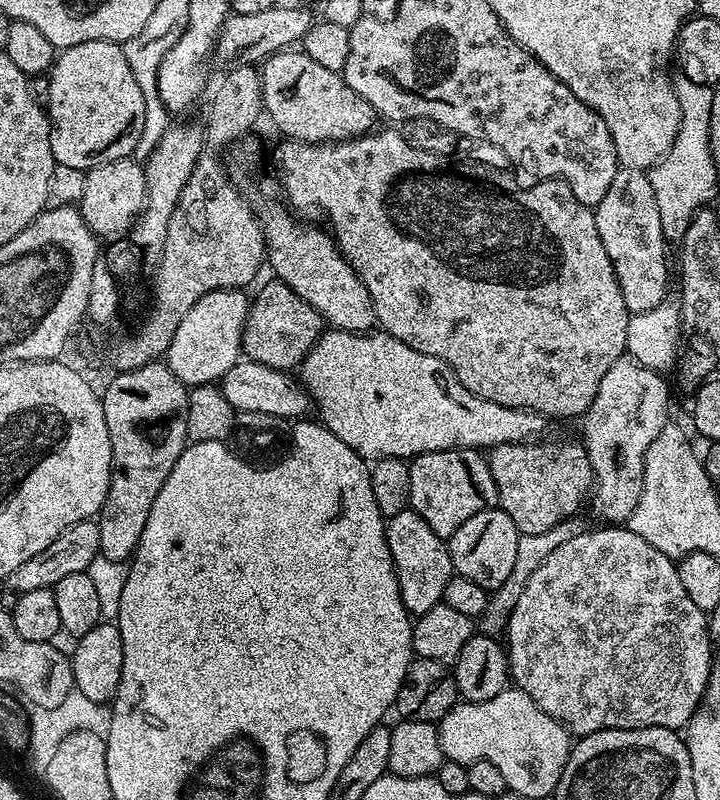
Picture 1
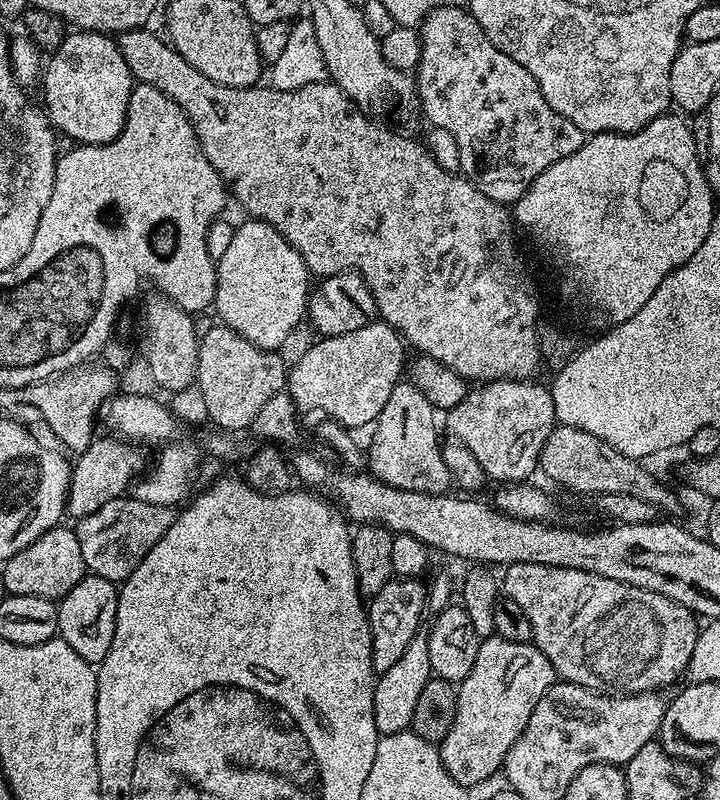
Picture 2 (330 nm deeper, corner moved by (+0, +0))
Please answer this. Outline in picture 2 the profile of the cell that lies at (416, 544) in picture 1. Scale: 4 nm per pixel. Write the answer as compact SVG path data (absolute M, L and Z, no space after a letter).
M393 578L378 590L366 604L368 625L372 631L372 670L379 674L390 670L406 650L410 638L421 631L424 612L428 608L428 590L420 578Z

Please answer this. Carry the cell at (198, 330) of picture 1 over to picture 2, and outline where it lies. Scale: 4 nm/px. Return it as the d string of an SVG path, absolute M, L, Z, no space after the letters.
M245 219L244 225L236 228L234 238L230 238L230 247L216 260L216 299L214 312L220 315L219 323L223 327L242 334L254 346L283 349L283 344L292 336L292 331L305 319L310 291L310 273L302 262L298 250L274 230L265 220Z

